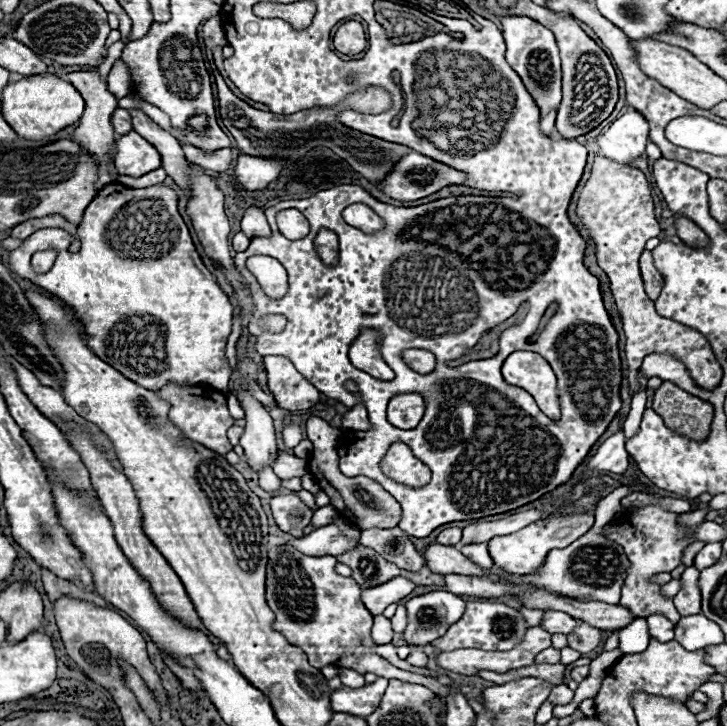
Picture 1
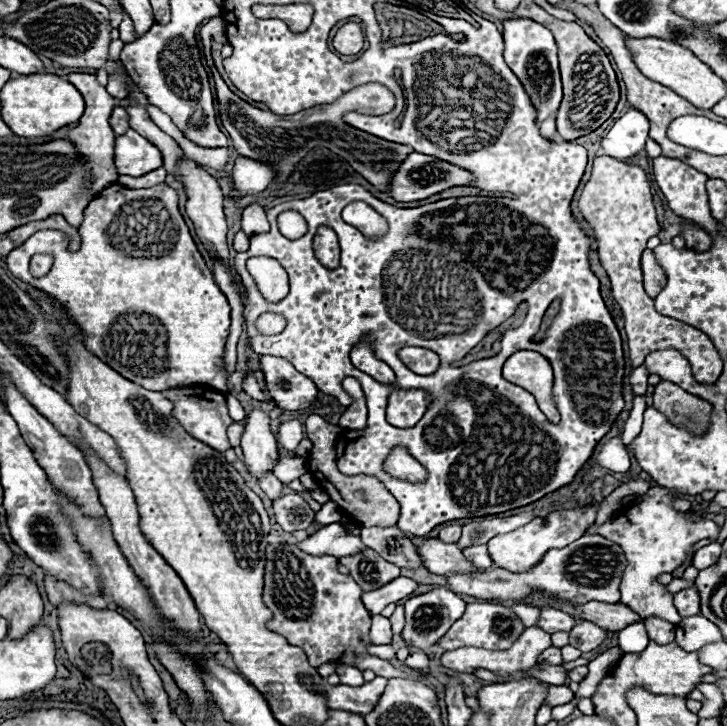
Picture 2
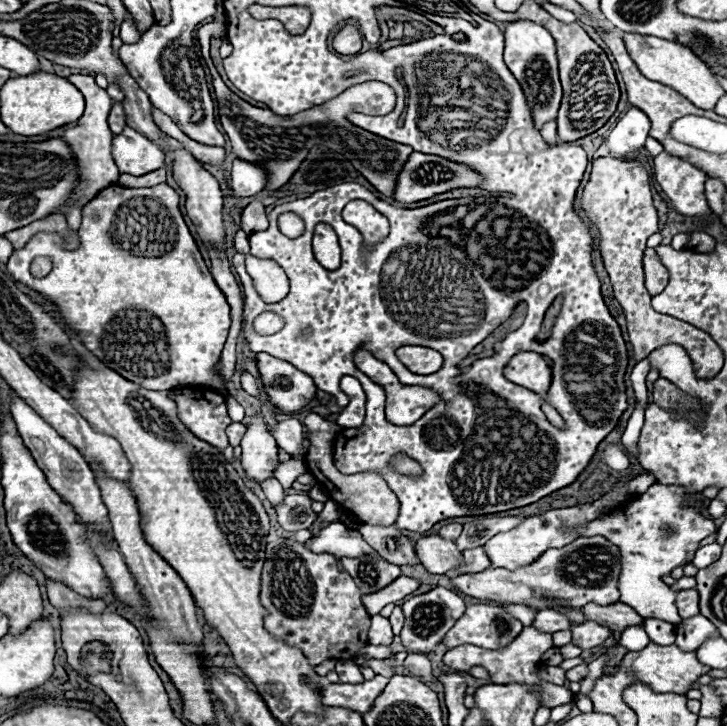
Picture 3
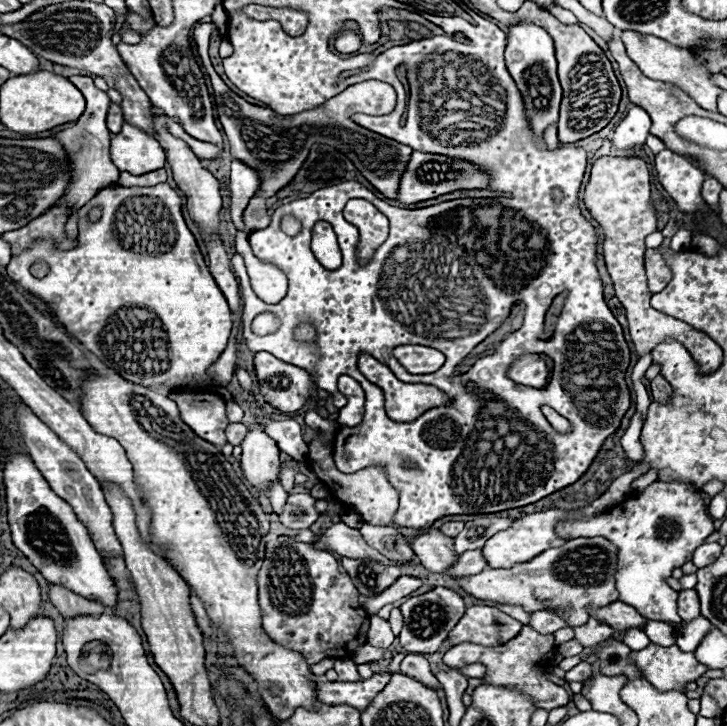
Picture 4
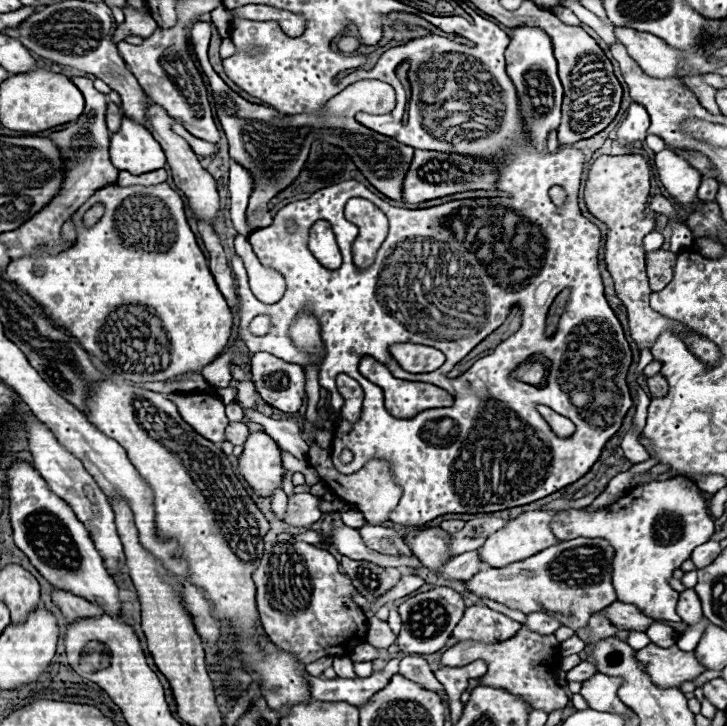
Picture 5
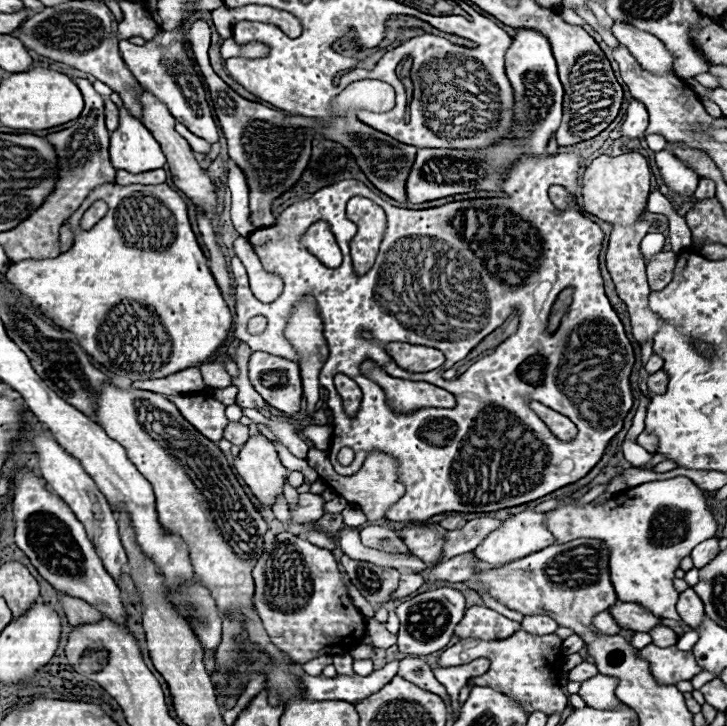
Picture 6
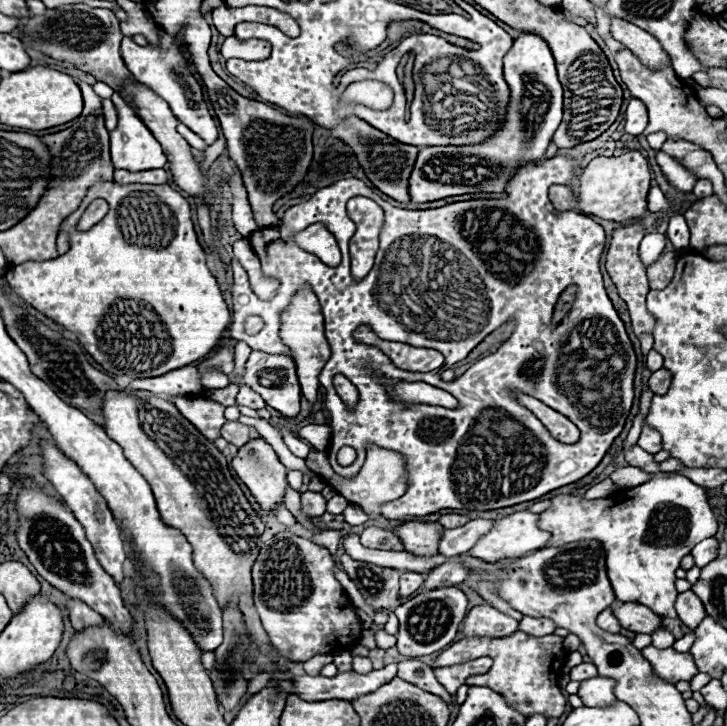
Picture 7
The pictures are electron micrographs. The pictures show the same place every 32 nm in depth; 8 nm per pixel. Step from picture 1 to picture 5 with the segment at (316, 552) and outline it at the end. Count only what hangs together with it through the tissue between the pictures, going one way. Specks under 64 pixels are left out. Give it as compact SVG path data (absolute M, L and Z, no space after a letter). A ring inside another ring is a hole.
M340 524L338 528L330 530L326 534L326 542L330 544L330 548L338 550L342 556L348 556L352 560L370 560L374 564L380 566L408 566L408 568L420 568L422 564L412 556L412 558L394 558L394 556L384 556L372 548L368 548L362 538L360 532L356 528L348 528L344 524Z

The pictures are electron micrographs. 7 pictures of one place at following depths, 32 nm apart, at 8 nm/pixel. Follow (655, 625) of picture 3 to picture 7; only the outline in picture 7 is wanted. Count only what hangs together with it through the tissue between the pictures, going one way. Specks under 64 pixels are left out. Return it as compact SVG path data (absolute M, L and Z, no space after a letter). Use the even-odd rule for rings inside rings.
M658 628L652 634L652 646L656 646L656 648L670 648L674 642L676 642L676 638L666 628Z

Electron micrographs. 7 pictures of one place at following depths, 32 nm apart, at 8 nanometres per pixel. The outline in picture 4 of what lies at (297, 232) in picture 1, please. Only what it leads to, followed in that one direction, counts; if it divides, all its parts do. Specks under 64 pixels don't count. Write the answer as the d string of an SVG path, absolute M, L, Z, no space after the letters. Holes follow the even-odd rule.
M284 216L284 218L282 218L282 230L284 230L288 236L296 236L296 234L302 230L302 224L300 224L294 216Z

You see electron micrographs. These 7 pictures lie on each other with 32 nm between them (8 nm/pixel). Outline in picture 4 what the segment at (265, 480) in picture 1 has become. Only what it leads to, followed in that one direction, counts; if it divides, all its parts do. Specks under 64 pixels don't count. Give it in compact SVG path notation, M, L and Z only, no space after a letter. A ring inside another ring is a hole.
M274 482L267 490L267 497L270 500L274 512L279 514L281 512L281 508L286 504L288 494L280 483Z

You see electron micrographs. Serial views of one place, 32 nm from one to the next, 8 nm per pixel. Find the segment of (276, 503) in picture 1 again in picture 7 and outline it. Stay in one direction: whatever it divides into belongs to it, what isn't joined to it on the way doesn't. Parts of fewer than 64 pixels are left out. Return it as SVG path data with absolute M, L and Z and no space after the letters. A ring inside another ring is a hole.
M304 492L304 494L300 494L300 502L302 502L302 514L306 518L322 516L326 512L326 500L318 492Z

